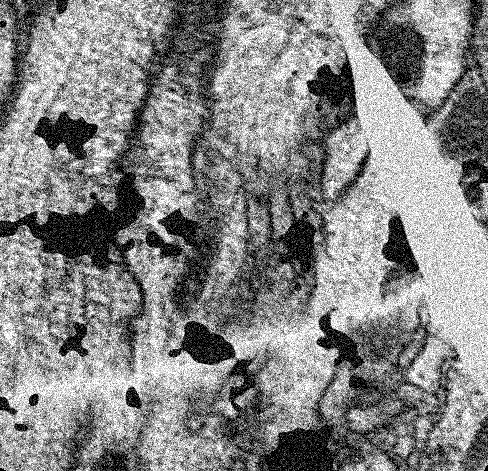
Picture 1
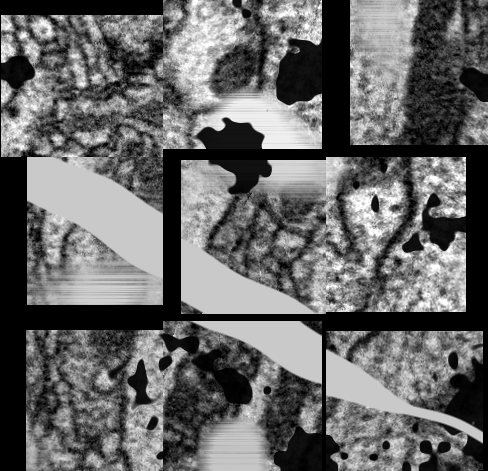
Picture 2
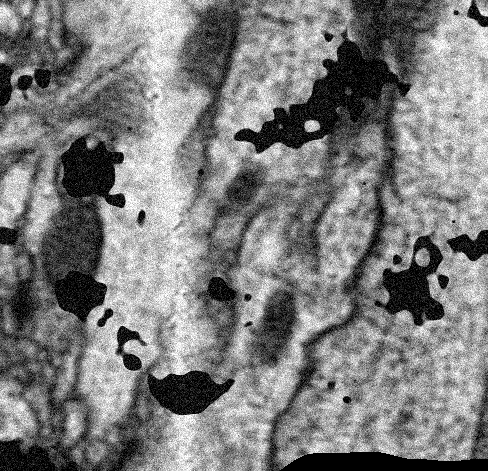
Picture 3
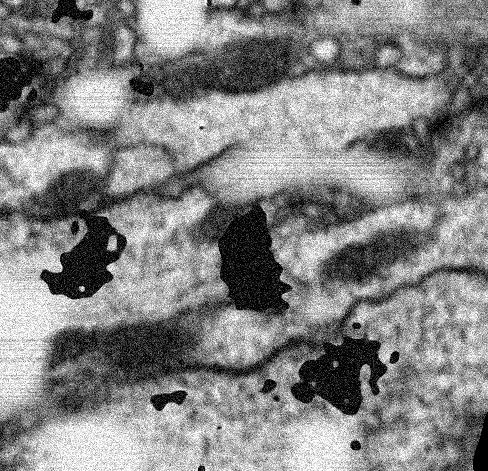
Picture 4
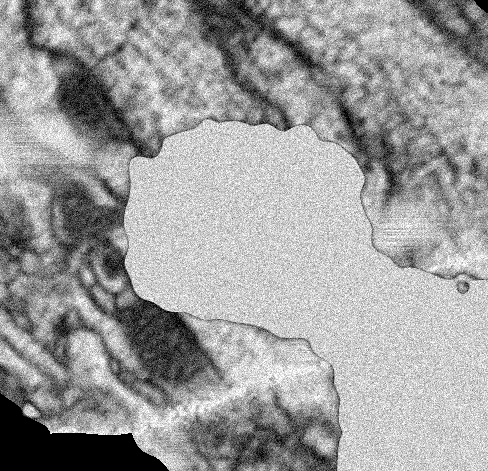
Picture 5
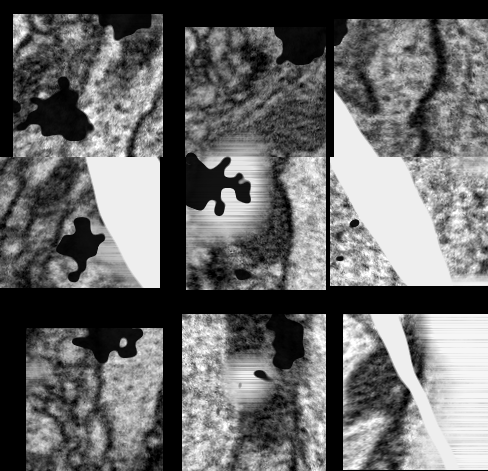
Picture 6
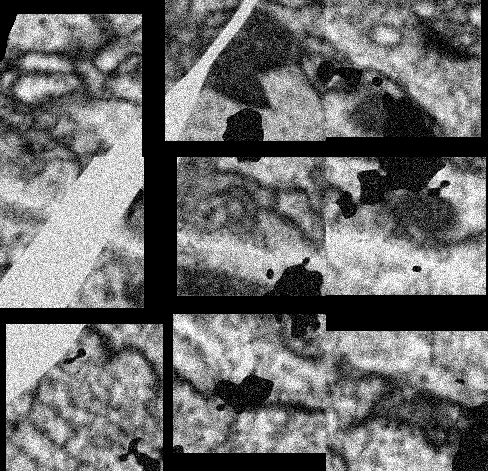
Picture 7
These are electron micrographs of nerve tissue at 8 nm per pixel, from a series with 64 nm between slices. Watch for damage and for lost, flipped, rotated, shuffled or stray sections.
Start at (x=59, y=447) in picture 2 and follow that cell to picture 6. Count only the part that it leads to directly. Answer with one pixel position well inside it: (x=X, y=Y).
(x=37, y=434)

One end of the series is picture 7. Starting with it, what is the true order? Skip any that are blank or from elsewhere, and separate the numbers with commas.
7, 1, 5, 3, 6, 4, 2

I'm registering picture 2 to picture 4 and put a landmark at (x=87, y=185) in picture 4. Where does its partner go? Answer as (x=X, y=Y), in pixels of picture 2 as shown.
(x=231, y=83)

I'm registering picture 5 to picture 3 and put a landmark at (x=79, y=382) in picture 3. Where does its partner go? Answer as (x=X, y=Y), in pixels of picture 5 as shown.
(x=295, y=416)

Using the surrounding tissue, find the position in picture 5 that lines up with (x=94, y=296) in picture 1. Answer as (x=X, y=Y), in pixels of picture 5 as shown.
(x=433, y=194)

